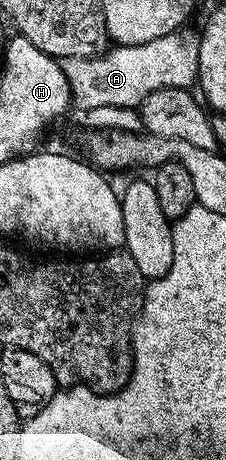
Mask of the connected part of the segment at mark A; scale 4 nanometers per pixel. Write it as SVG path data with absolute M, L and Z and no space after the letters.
M176 30L165 34L161 38L153 38L151 42L141 42L140 44L120 44L118 46L108 47L106 52L102 52L99 56L93 58L65 58L61 61L63 73L69 84L71 91L72 105L77 109L80 108L80 113L86 114L89 110L97 110L97 106L121 106L122 108L138 109L139 105L143 103L144 97L153 94L153 90L161 90L162 88L186 88L190 89L192 85L199 79L199 38L200 33L187 32L188 30Z

